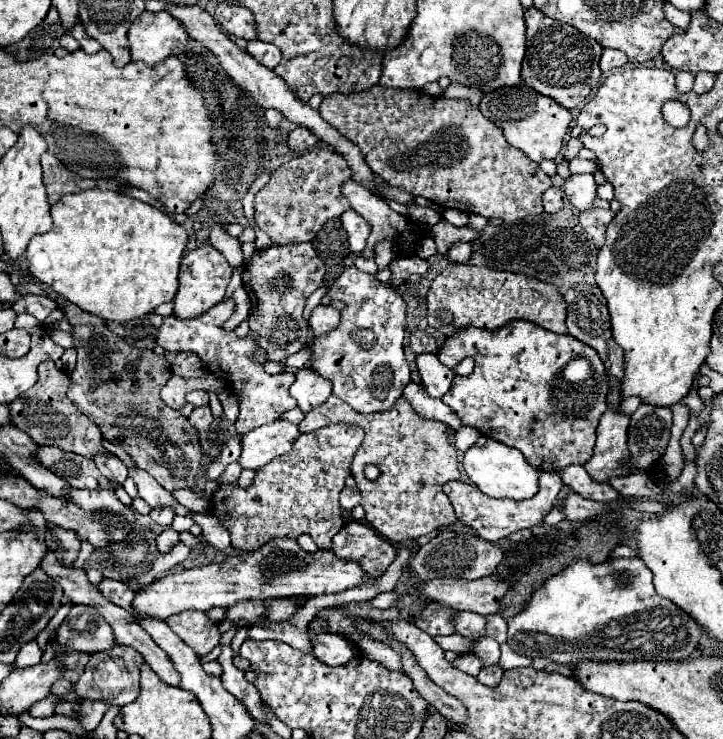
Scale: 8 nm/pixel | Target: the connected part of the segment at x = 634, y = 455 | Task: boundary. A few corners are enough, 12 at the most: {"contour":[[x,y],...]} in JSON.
{"contour":[[637,408],[627,432],[633,468],[647,472],[671,438],[669,408]]}

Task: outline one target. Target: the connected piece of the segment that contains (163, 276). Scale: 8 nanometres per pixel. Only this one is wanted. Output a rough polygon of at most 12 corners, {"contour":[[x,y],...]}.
{"contour":[[109,190],[65,194],[29,274],[113,322],[177,294],[187,232]]}

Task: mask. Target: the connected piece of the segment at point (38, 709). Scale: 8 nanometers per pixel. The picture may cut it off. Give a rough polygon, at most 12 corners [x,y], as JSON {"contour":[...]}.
{"contour":[[47,696],[29,708],[31,716],[53,716],[55,696]]}

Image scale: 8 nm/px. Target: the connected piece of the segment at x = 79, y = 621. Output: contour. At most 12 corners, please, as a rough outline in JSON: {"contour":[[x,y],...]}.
{"contour":[[73,606],[57,644],[97,654],[117,646],[113,628],[89,606]]}

